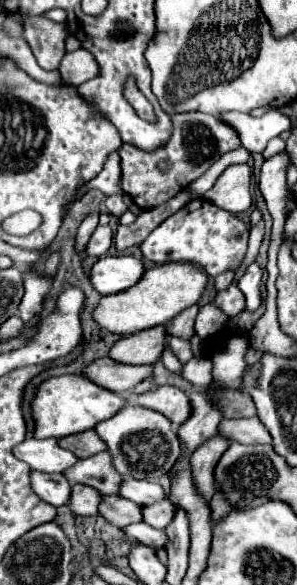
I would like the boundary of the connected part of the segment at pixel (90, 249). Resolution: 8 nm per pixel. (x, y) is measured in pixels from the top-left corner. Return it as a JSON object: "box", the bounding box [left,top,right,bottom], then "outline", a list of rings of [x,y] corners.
{"box":[87,226,113,258],"outline":[[[97,226],[97,230],[93,232],[93,236],[91,236],[91,240],[89,240],[89,246],[87,246],[87,254],[89,256],[95,256],[95,258],[99,258],[99,256],[103,256],[105,252],[107,252],[107,248],[111,246],[111,242],[113,242],[113,232],[111,232],[111,228],[109,226]]]}

